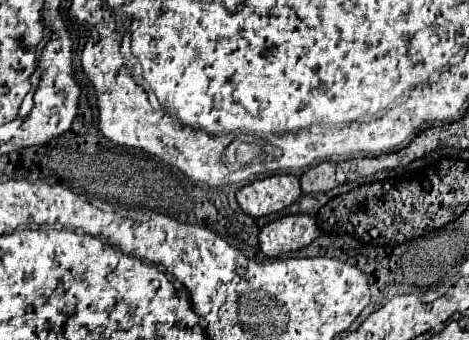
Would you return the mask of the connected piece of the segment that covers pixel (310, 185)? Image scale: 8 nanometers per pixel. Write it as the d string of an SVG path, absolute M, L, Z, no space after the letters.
M320 163L308 171L302 173L300 185L304 193L318 193L318 191L328 191L336 187L336 177L334 177L336 165L334 163Z

